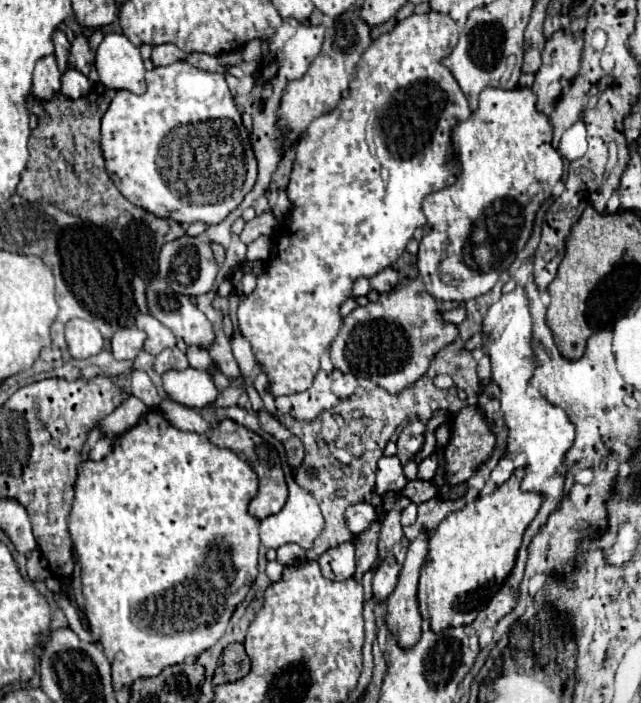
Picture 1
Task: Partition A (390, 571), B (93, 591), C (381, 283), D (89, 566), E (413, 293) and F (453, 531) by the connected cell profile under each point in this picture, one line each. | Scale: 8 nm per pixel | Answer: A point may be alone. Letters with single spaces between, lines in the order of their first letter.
A
B D
C
E
F

